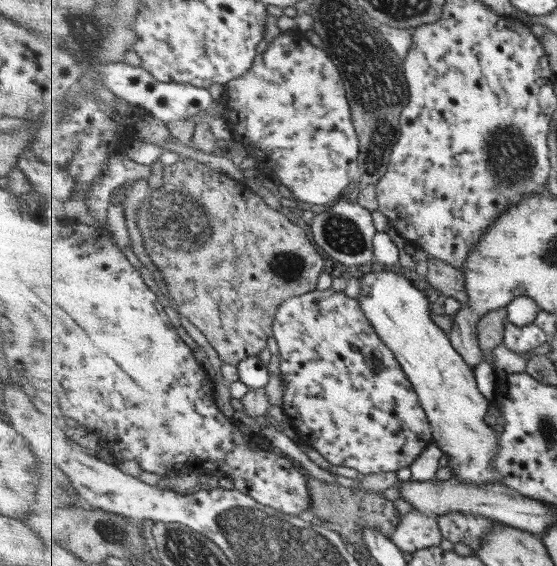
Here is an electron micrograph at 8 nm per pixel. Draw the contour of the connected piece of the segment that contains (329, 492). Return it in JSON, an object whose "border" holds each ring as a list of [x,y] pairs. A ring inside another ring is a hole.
{"border":[[[397,473],[363,476],[360,478],[359,487],[341,486],[337,482],[323,483],[309,475],[306,475],[305,481],[312,495],[310,515],[315,515],[317,519],[325,521],[325,525],[330,523],[340,525],[338,532],[344,537],[351,550],[367,548],[364,536],[365,527],[377,528],[386,536],[391,537],[403,519],[401,509],[397,507],[393,499],[389,499],[389,495],[385,495],[385,491],[389,491],[390,487],[395,487],[399,483]]]}

